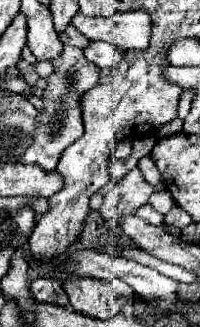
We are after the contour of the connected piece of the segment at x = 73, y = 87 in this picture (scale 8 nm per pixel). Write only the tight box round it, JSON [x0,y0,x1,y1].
[20,44,100,172]

